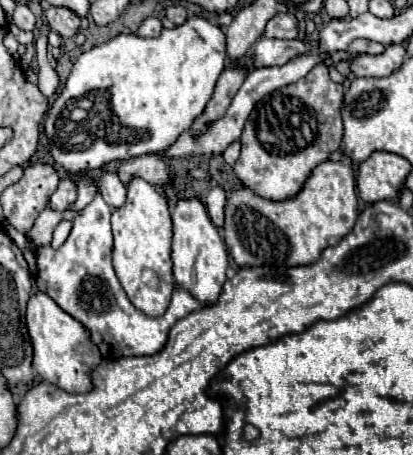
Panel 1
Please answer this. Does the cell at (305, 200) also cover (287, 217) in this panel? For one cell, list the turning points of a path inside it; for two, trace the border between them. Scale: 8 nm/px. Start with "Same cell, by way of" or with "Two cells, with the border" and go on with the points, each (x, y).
Same cell, by way of (294, 207)

